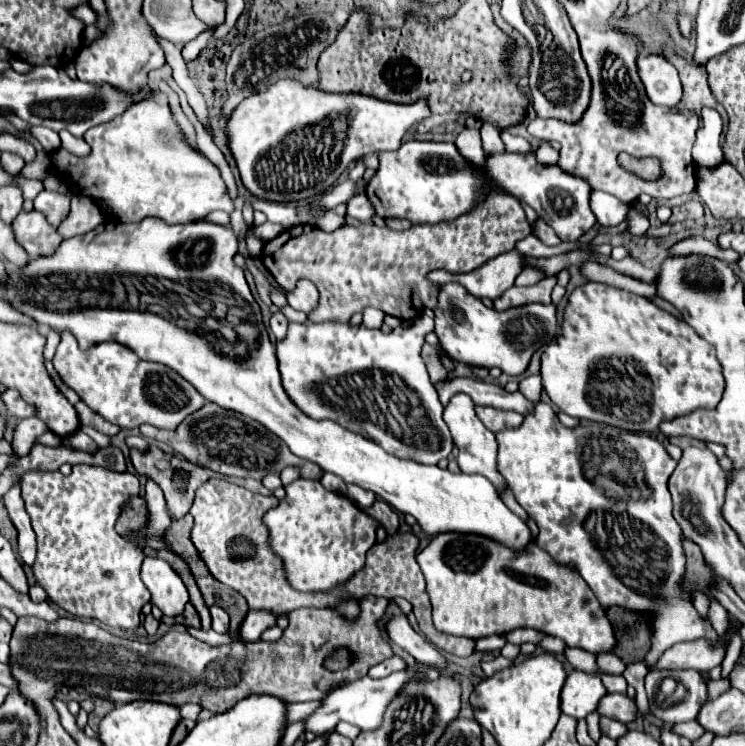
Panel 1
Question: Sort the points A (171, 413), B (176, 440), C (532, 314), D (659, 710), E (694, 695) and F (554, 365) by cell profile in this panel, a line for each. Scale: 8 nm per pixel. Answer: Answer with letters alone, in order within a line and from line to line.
A
B
C
D E
F

